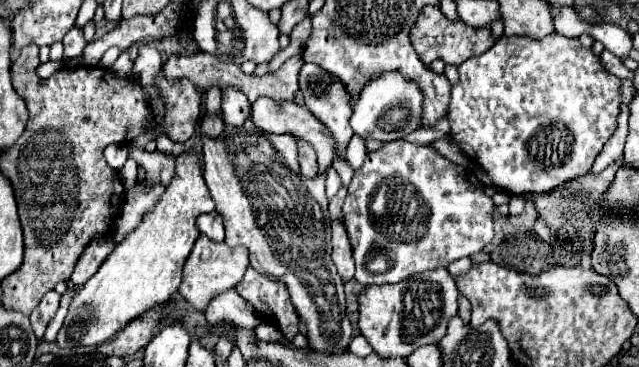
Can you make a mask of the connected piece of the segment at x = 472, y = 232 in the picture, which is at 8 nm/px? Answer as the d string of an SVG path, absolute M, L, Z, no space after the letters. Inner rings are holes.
M404 139L386 143L382 149L368 153L364 165L354 173L344 201L344 223L354 249L356 275L354 279L368 285L398 283L414 273L424 273L436 267L448 267L448 263L470 257L482 251L494 235L494 203L486 195L484 185L464 167L440 157L426 145L414 145ZM382 259L374 269L374 261Z

